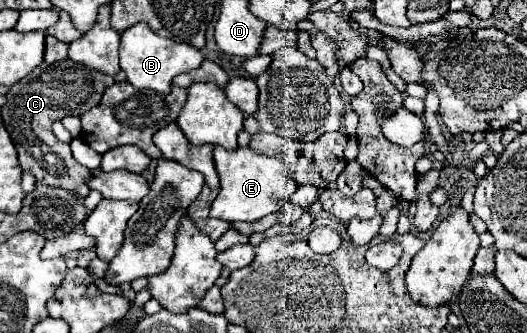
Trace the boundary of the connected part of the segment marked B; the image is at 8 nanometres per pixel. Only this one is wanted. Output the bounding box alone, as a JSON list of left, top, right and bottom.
[119,23,203,93]

